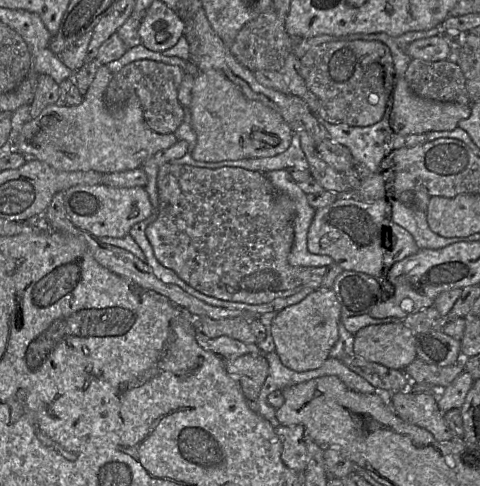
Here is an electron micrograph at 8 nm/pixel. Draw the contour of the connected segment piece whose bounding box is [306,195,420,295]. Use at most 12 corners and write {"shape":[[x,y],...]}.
{"shape":[[338,196],[315,211],[307,250],[365,273],[419,251],[387,199]]}

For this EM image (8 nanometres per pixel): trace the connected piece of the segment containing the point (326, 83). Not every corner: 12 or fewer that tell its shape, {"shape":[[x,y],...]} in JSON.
{"shape":[[379,41],[309,49],[300,75],[330,124],[378,122],[395,86]]}

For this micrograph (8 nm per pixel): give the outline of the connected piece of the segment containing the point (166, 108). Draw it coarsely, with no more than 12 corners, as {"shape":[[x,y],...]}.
{"shape":[[135,60],[113,73],[104,100],[137,95],[147,126],[173,134],[184,118],[179,66]]}

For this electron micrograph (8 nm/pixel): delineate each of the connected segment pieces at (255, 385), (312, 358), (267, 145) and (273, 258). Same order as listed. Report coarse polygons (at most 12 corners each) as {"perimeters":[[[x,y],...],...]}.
{"perimeters":[[[265,356],[225,359],[225,370],[255,403],[269,373]],[[318,288],[278,312],[281,363],[319,368],[339,338],[339,303]],[[219,70],[195,77],[197,161],[273,157],[281,115]],[[161,165],[156,259],[203,295],[307,287],[266,175]]]}

